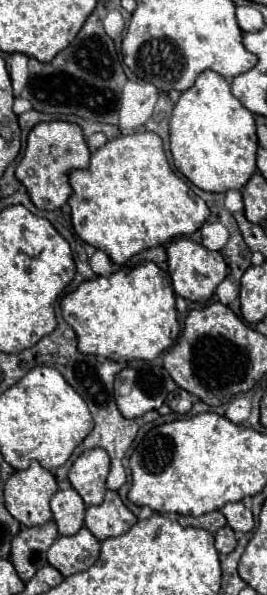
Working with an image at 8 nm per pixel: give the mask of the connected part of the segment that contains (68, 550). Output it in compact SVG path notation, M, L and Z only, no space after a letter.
M83 527L79 533L71 537L57 537L55 543L47 551L49 563L61 571L63 577L89 569L99 557L101 541Z

